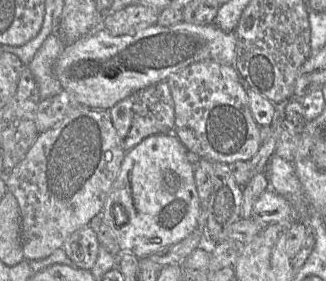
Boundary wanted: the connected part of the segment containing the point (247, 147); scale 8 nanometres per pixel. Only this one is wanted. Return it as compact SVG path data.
M200 61L170 75L165 81L174 102L174 133L188 151L226 164L248 162L258 152L261 126L252 116L245 89L232 65Z

